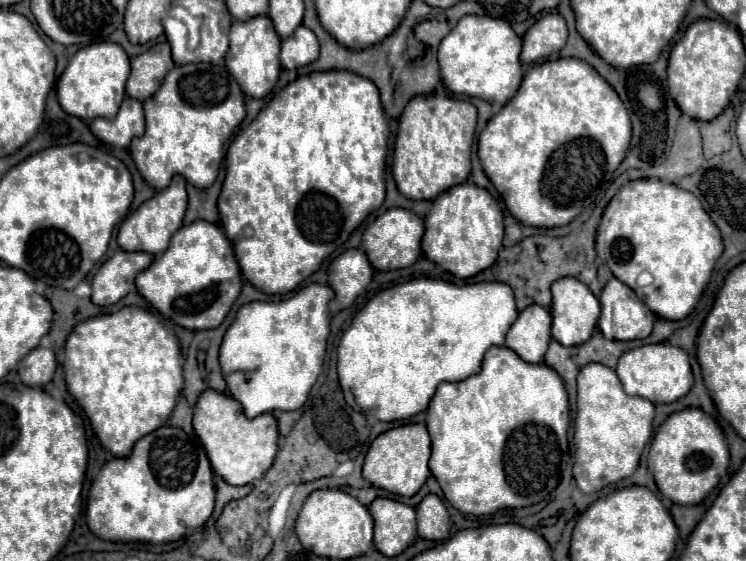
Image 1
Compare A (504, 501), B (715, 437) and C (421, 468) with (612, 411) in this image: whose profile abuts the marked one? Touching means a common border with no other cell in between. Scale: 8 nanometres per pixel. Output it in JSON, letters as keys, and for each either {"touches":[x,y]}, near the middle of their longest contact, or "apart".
{"A":{"touches":[571,427]},"B":{"touches":[652,435]},"C":"apart"}

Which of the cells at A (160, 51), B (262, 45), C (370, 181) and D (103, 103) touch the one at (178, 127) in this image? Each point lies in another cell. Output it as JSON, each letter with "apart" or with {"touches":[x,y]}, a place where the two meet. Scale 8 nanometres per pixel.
{"A":{"touches":[161,84]},"B":{"touches":[235,79]},"C":{"touches":[230,140]},"D":"apart"}

